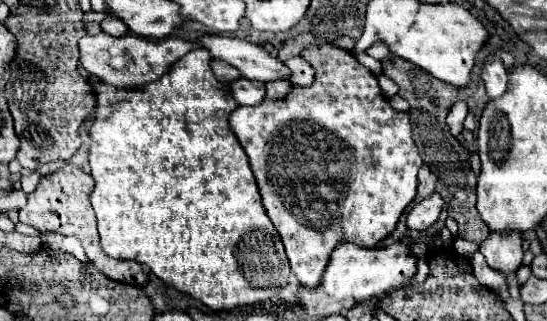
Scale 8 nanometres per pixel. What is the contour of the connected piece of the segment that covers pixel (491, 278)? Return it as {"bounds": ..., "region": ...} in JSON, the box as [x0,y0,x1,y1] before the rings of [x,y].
{"bounds":[470,252,508,300],"region":[[[474,252],[474,254],[470,256],[470,264],[472,264],[474,276],[478,278],[478,282],[480,282],[482,286],[486,286],[488,290],[496,292],[502,300],[508,300],[506,278],[504,278],[500,272],[492,270],[492,268],[486,264],[486,260],[484,260],[484,256],[482,256],[480,252]]]}

